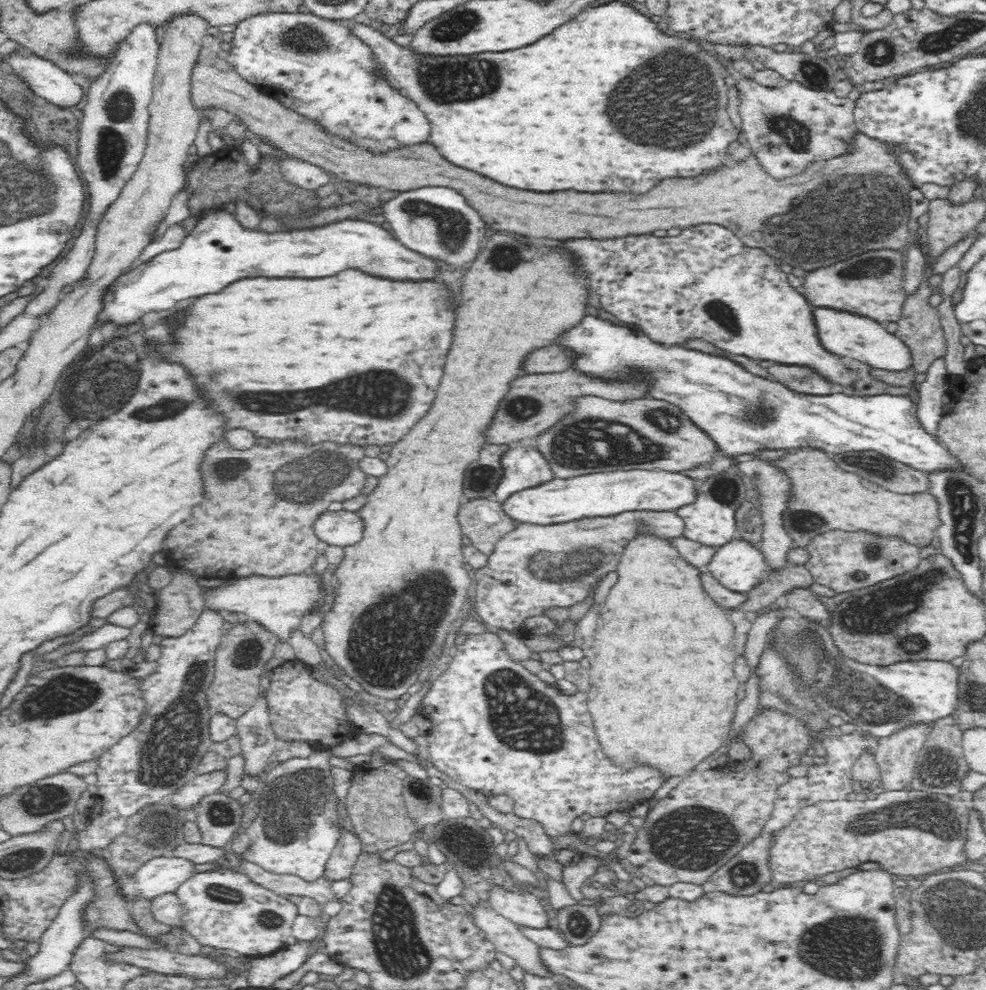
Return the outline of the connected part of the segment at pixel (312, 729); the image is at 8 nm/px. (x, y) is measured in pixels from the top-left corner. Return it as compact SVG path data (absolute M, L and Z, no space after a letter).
M300 659L282 663L273 670L267 694L271 729L279 743L304 742L315 749L329 751L358 731L348 718L343 694L324 684L322 678L314 678L314 670Z

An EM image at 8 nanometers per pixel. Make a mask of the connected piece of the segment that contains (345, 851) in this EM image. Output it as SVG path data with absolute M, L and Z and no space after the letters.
M342 826L342 836L325 862L323 877L331 883L335 880L350 878L354 863L360 853L362 852L359 838Z

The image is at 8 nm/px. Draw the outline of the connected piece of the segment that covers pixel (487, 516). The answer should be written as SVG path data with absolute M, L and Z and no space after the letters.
M495 498L463 500L459 509L458 521L461 524L463 534L472 541L472 545L487 557L490 557L497 544L503 540L503 536L512 532L518 522L503 510L503 504Z

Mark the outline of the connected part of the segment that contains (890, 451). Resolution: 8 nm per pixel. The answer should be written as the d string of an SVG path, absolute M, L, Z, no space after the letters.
M589 314L578 326L570 329L566 346L576 349L578 358L574 366L594 376L614 376L624 368L642 368L650 380L650 397L668 401L682 410L702 430L718 443L721 454L733 458L739 454L750 454L762 449L815 448L826 454L842 454L848 450L874 451L886 458L901 462L922 473L964 473L968 467L922 426L917 415L917 402L913 394L876 396L846 396L846 394L802 394L786 390L779 382L752 376L740 364L726 356L712 355L684 346L664 345L652 342L641 330L630 325L608 322Z

